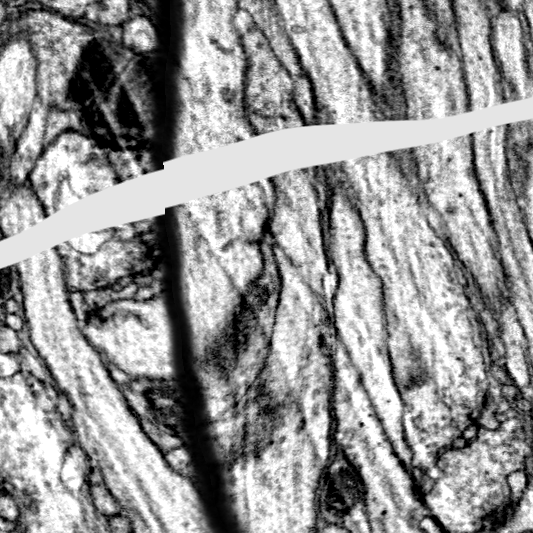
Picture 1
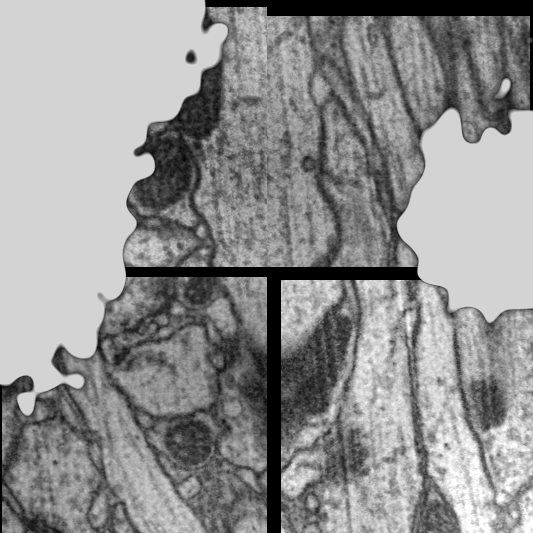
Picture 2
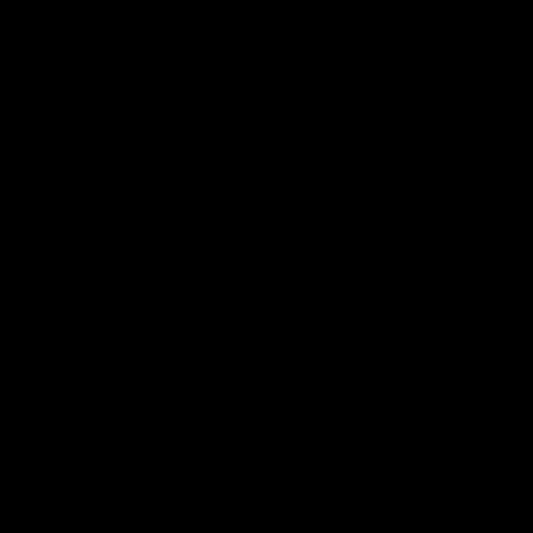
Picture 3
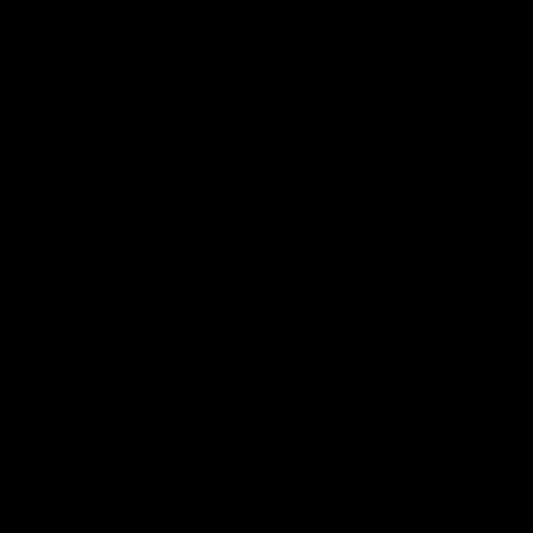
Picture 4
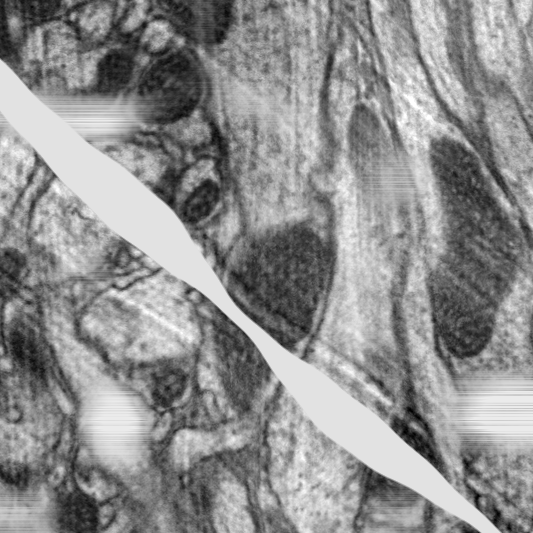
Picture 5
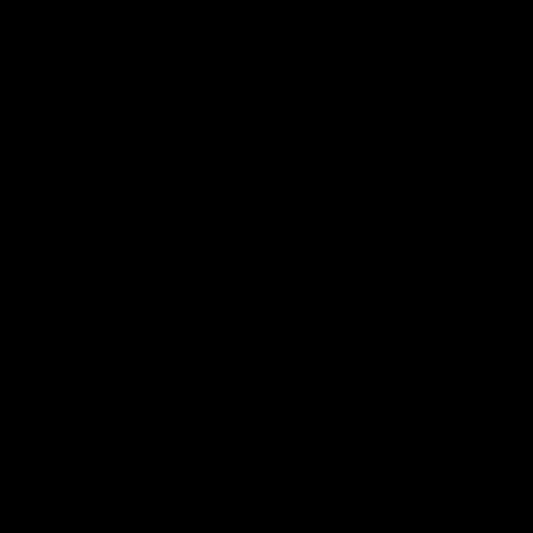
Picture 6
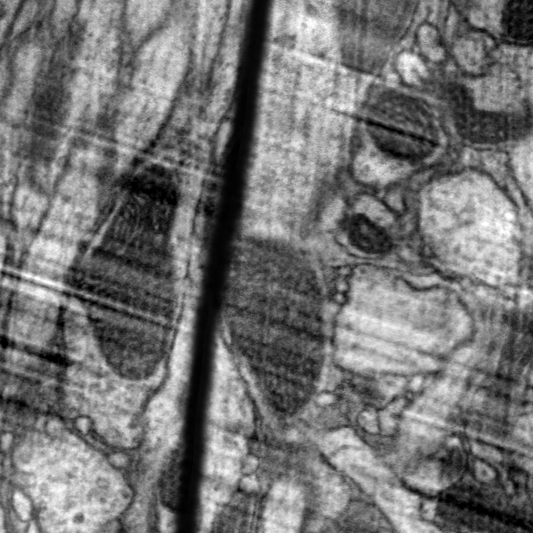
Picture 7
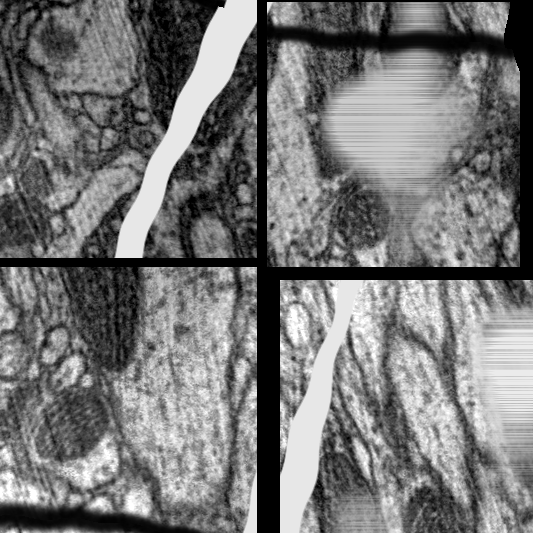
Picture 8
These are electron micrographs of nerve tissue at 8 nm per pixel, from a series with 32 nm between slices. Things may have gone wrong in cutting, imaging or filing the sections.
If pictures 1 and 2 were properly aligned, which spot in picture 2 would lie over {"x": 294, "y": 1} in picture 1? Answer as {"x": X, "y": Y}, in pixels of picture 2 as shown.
{"x": 365, "y": 68}

